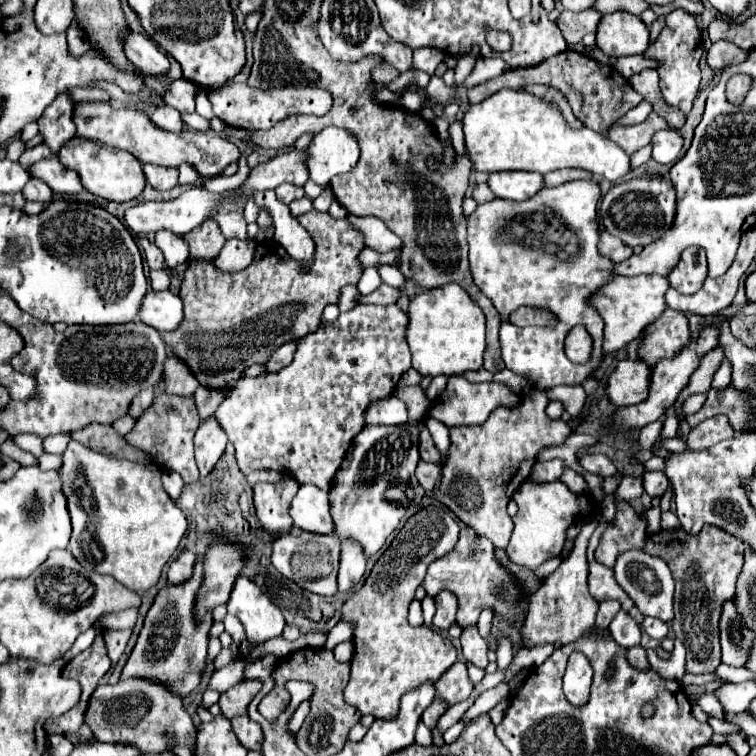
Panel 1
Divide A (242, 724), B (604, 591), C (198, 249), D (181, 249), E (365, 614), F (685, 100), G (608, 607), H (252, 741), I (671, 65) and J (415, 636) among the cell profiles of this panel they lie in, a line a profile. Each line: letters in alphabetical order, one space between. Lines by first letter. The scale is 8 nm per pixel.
A H
B
C
D
E J
F I
G

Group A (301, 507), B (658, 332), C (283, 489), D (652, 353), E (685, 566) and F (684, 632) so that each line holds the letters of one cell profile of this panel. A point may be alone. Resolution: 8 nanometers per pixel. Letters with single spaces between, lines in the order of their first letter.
A
B D
C
E F

